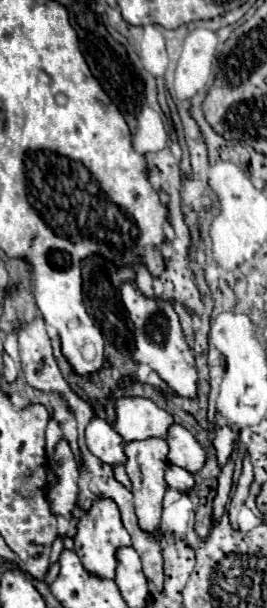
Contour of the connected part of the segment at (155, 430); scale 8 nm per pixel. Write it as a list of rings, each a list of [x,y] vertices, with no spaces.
[[[120,397],[114,403],[114,411],[114,429],[125,442],[164,437],[164,433],[168,433],[168,425],[174,423],[172,415],[144,397]]]

